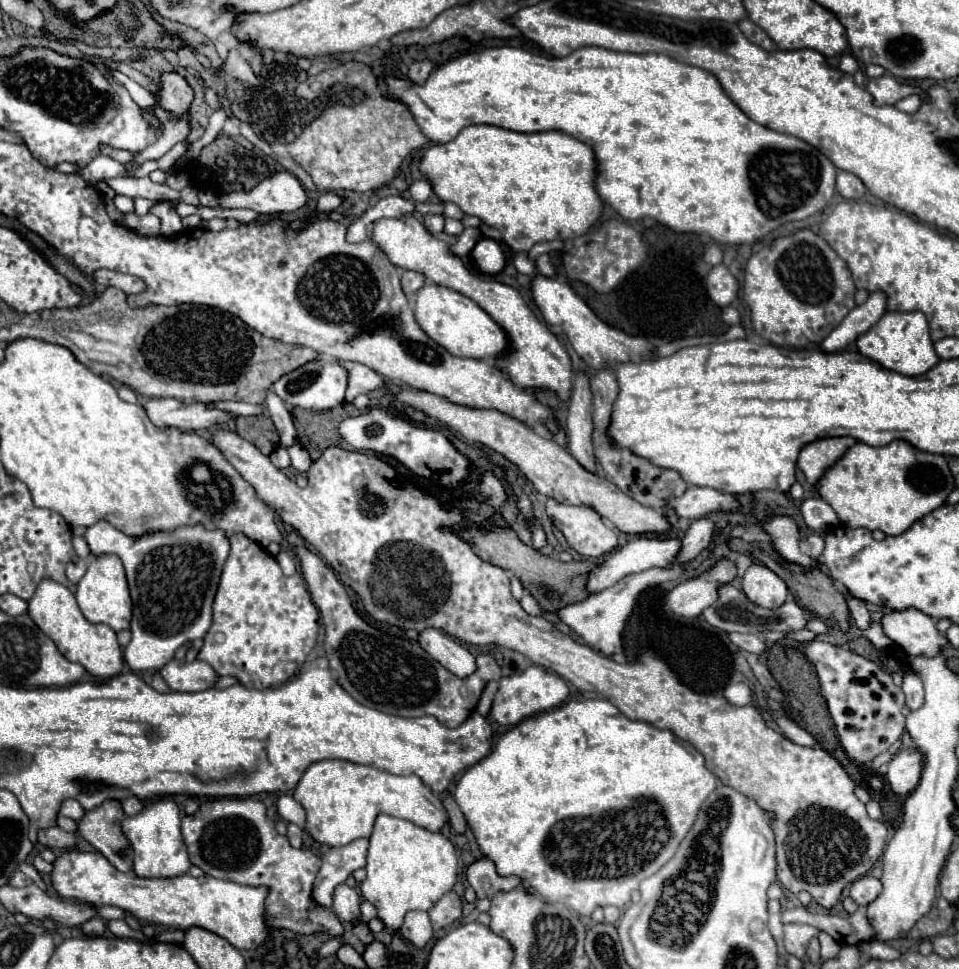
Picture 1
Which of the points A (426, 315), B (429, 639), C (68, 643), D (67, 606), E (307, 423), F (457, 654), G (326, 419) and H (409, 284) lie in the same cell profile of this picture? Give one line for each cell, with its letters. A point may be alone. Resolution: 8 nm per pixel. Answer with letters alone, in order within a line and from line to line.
A
B F
C D
E G
H

